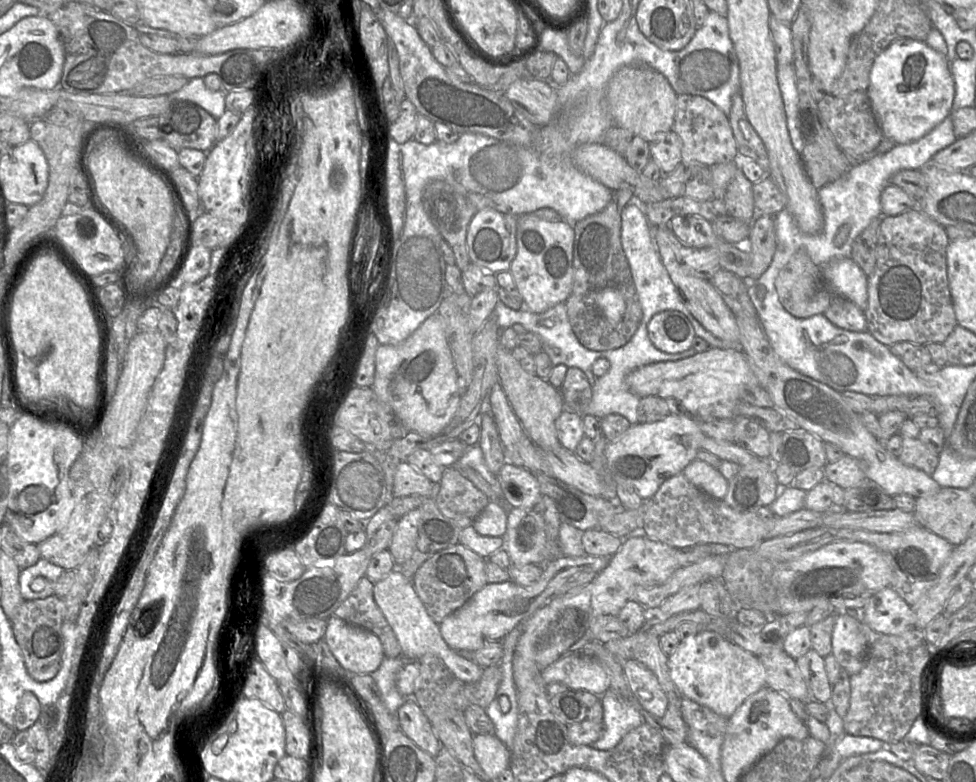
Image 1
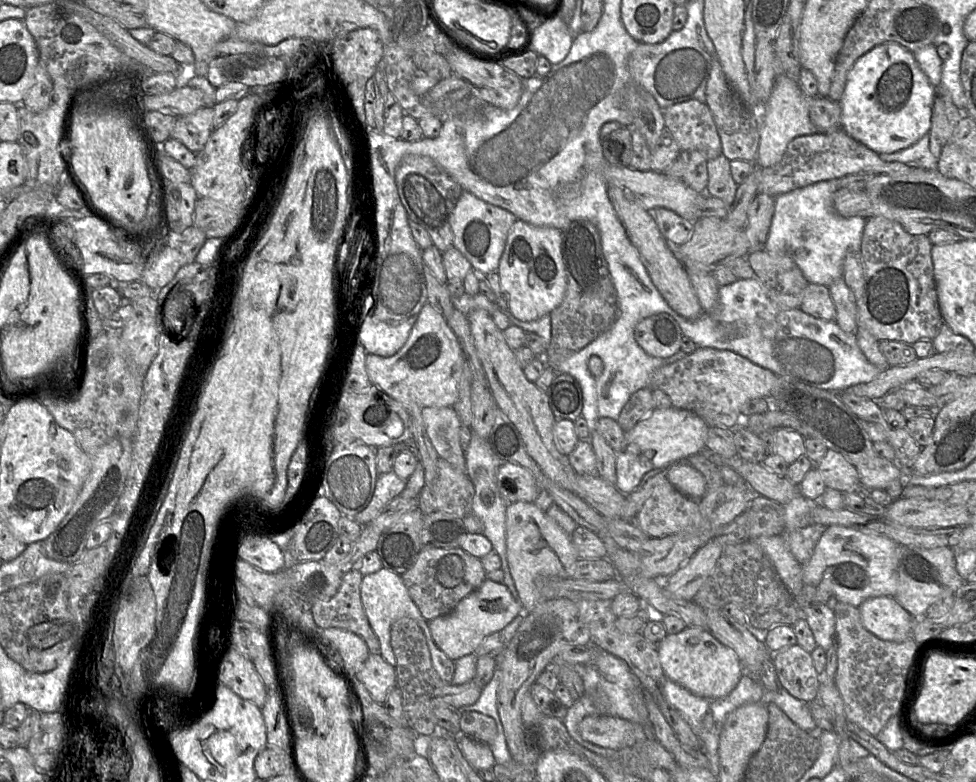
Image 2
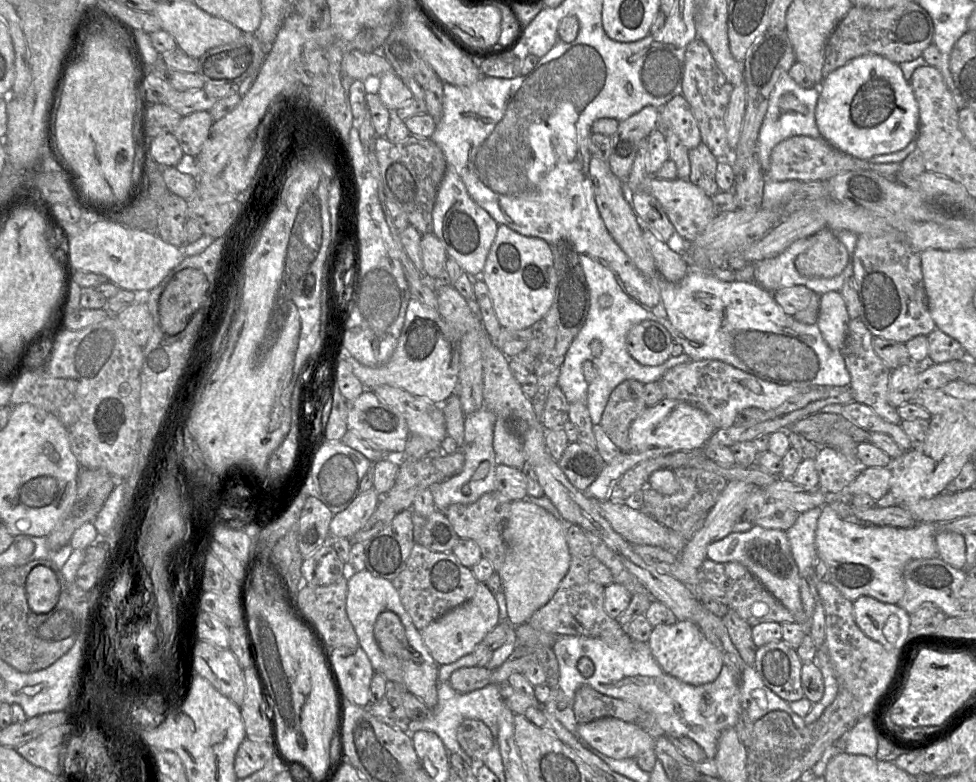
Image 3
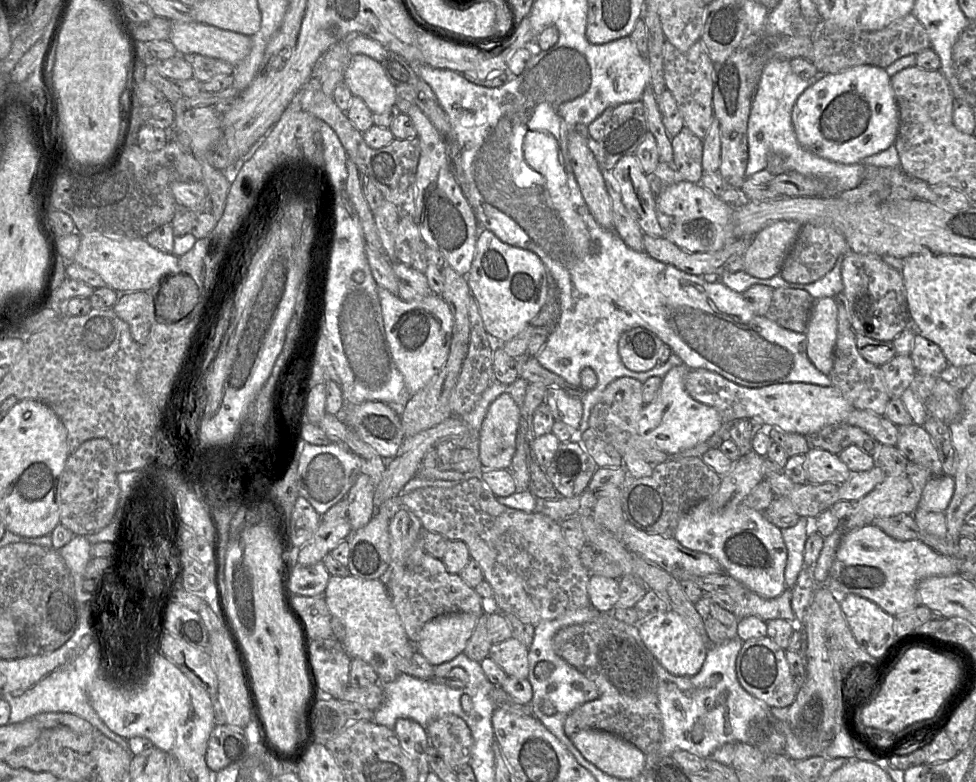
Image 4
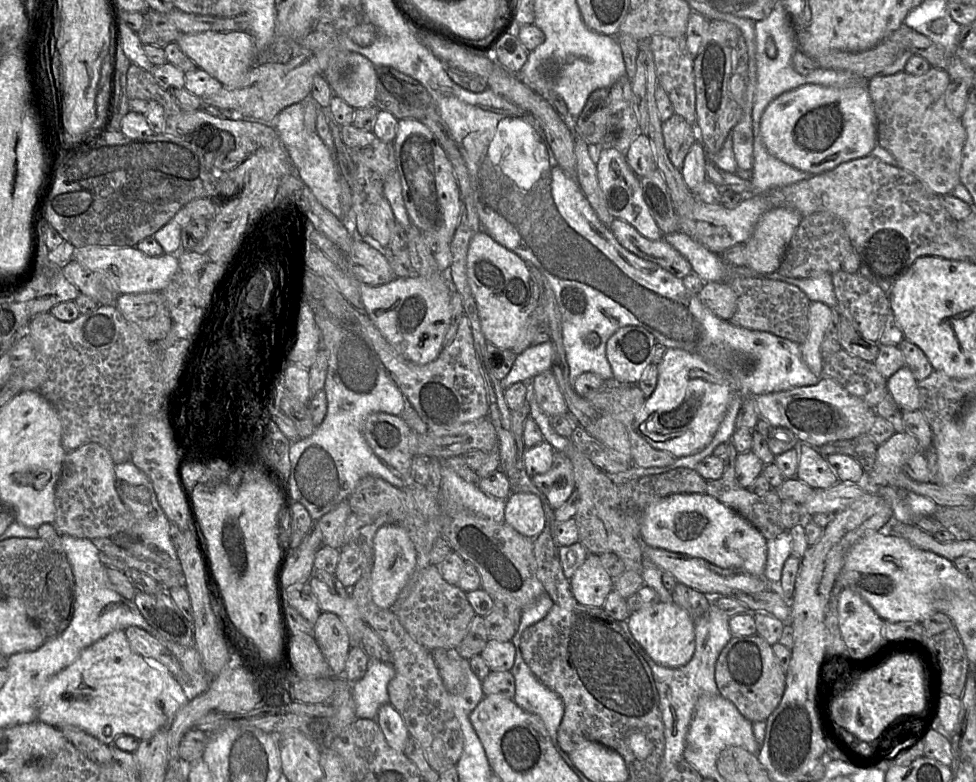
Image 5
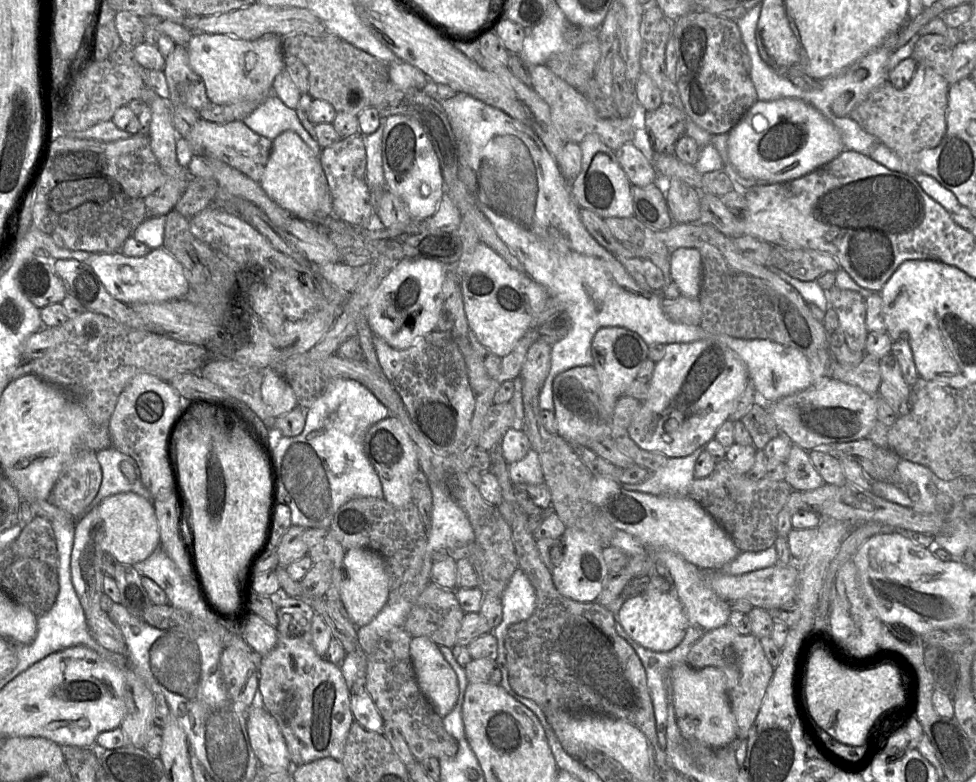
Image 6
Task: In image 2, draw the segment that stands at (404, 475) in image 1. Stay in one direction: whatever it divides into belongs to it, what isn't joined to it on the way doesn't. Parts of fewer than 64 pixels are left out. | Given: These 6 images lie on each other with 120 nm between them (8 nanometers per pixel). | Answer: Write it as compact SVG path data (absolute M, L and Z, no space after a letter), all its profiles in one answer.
M393 471L378 476L373 497L368 506L355 515L353 520L361 526L368 525L379 512L406 487L406 480L399 478Z

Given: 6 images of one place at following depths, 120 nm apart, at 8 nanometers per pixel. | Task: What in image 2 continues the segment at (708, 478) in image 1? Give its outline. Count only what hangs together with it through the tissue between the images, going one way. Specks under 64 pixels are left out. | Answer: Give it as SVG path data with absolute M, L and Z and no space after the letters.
M678 462L670 466L667 479L682 494L701 499L706 493L704 476L689 462Z

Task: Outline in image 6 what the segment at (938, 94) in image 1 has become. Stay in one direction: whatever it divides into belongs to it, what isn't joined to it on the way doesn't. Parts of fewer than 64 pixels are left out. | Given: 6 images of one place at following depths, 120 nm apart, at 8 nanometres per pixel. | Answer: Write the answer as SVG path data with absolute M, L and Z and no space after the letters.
M801 99L756 101L727 133L729 165L743 178L758 183L782 183L802 177L830 162L844 150L835 126Z

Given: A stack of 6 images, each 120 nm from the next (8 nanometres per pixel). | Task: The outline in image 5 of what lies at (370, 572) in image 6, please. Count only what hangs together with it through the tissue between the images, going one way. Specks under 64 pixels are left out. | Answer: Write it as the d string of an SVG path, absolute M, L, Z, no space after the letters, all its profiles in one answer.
M390 524L381 527L373 540L373 561L371 565L370 597L382 609L392 607L407 583L415 562L417 552L406 528Z

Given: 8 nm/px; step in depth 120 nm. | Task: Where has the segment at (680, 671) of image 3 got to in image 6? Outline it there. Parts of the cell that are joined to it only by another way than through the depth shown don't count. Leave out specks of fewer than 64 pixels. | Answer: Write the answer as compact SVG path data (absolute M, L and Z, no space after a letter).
M673 591L645 592L625 599L615 615L626 633L638 644L654 652L669 652L684 639L688 620L685 610Z

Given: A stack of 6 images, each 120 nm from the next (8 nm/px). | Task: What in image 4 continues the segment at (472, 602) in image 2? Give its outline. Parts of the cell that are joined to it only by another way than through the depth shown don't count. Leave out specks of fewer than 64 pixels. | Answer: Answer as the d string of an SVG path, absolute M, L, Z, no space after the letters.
M454 612L427 622L416 644L416 650L436 666L451 661L464 652L478 622L479 615Z

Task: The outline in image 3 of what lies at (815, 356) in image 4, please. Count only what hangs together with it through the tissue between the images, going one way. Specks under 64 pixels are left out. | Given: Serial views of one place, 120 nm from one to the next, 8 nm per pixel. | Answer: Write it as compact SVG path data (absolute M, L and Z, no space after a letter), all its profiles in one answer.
M840 291L820 295L816 325L832 350L841 350L850 318Z

